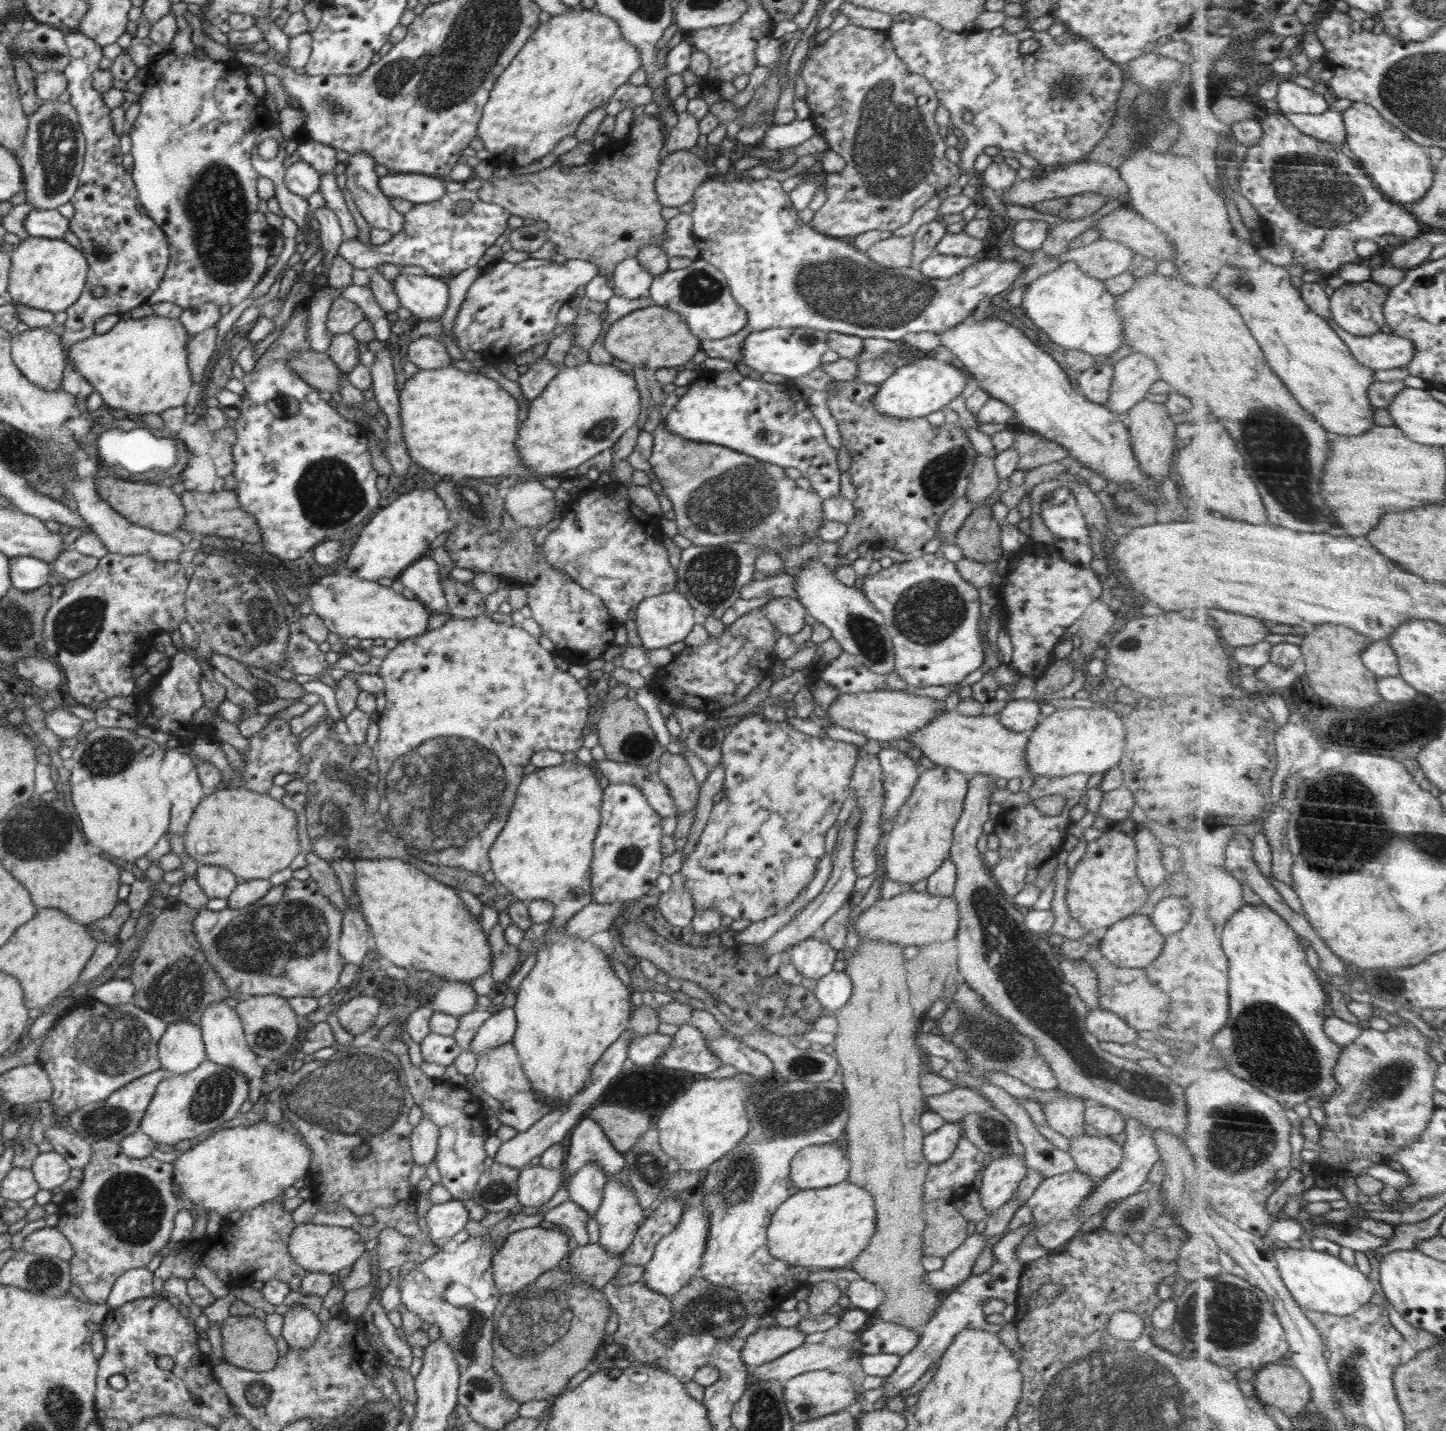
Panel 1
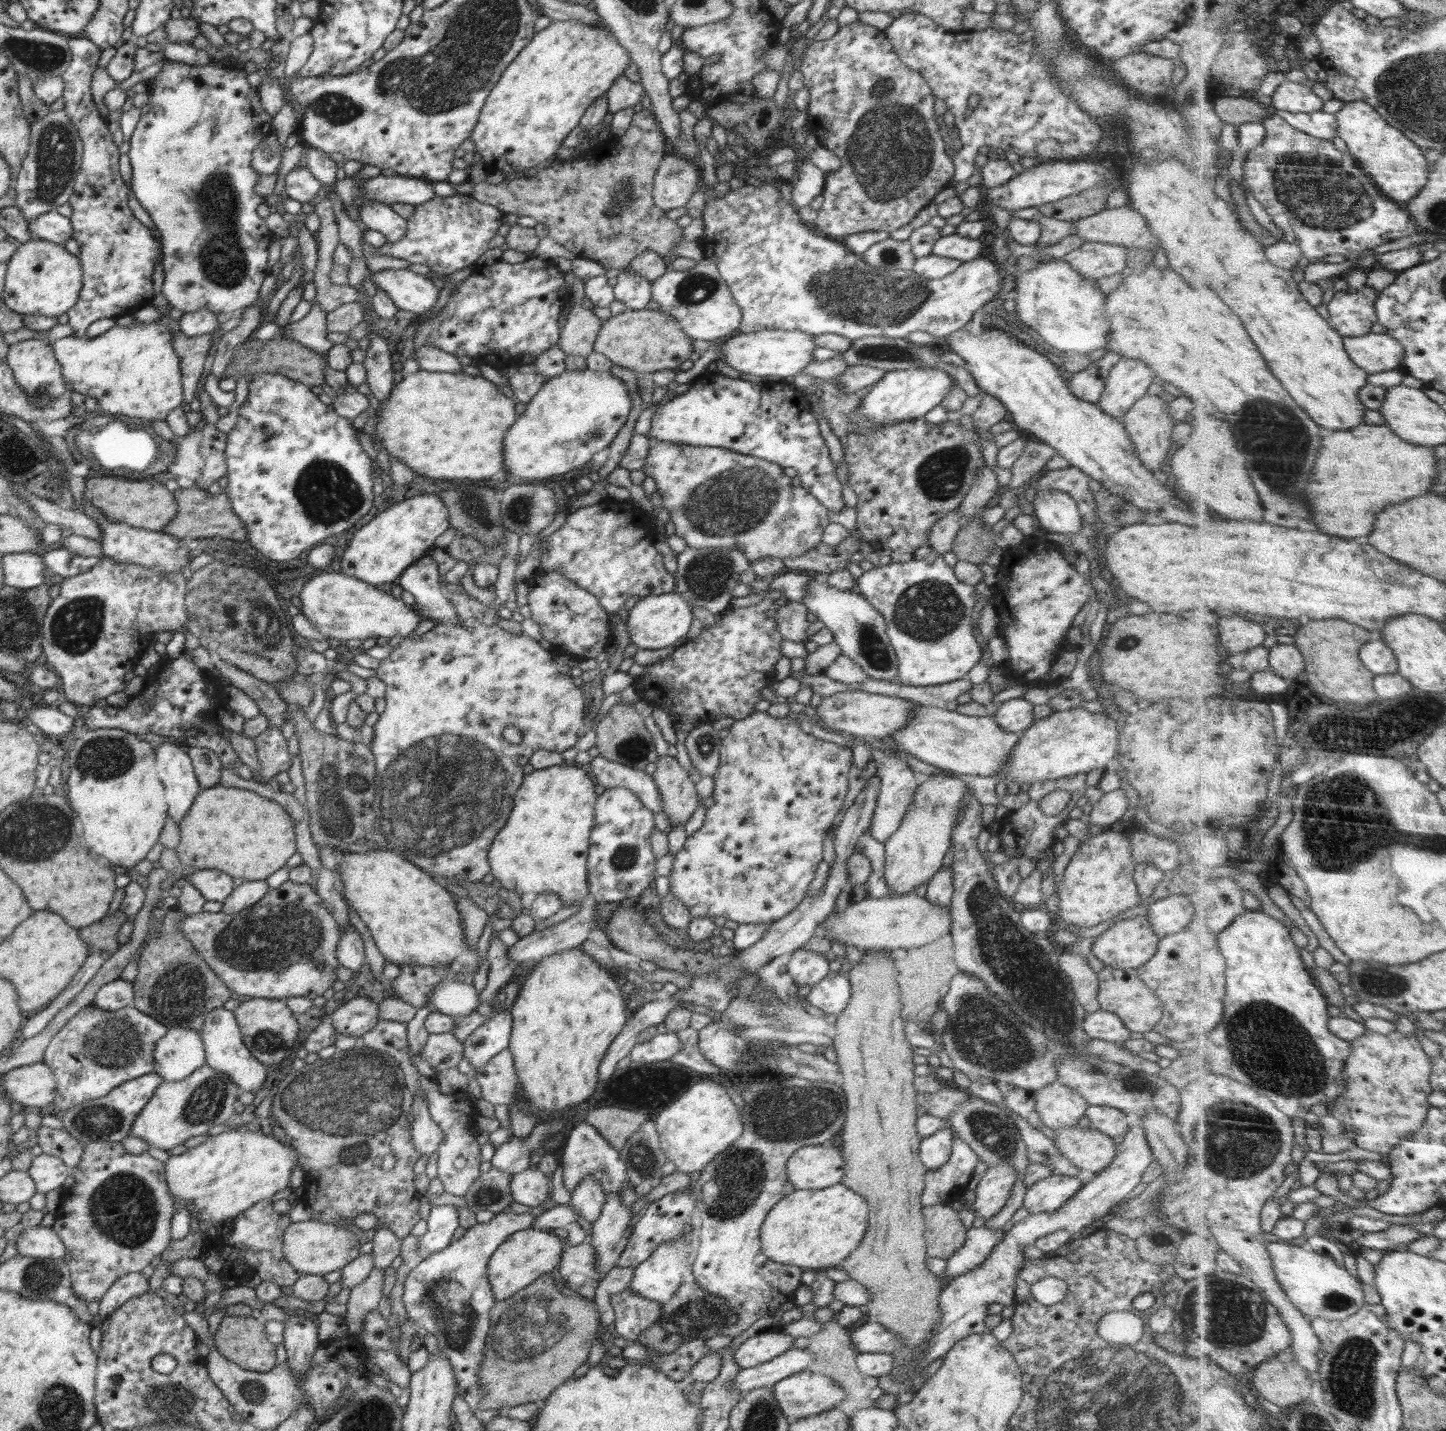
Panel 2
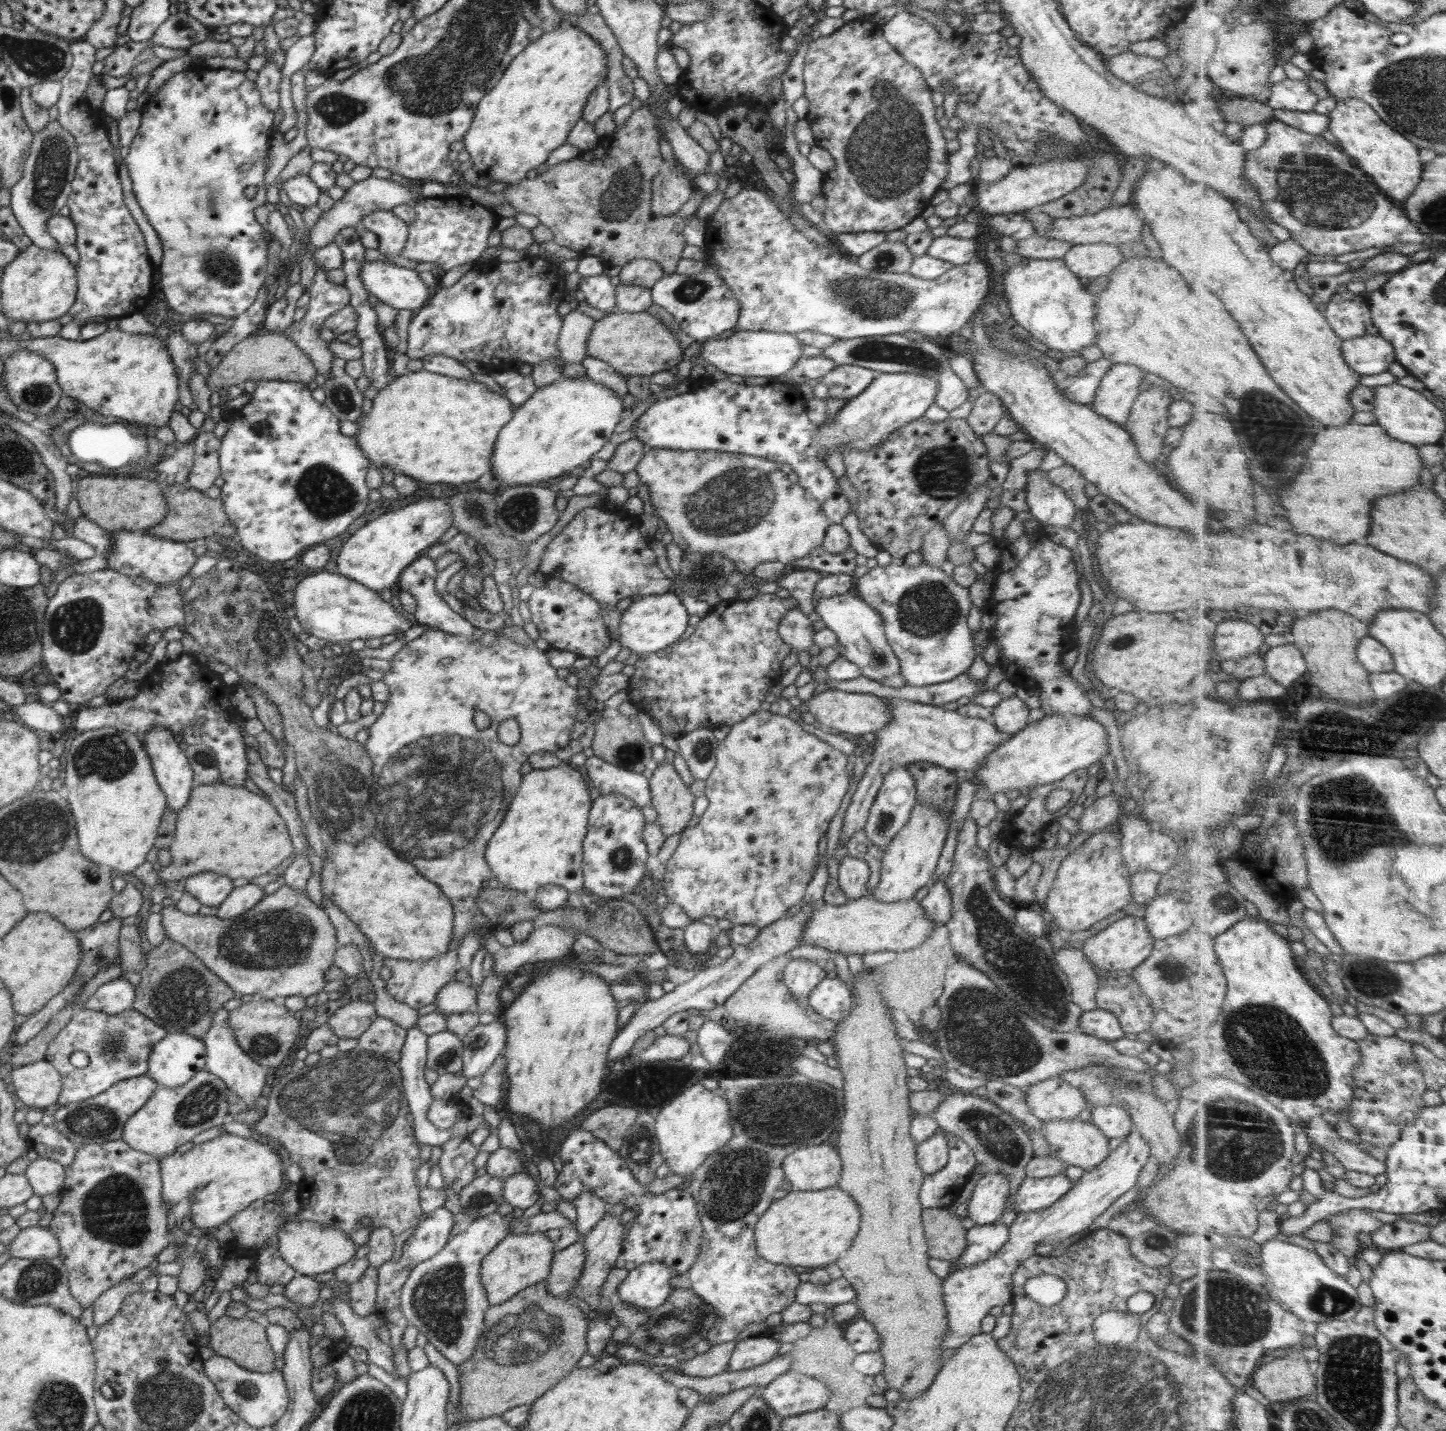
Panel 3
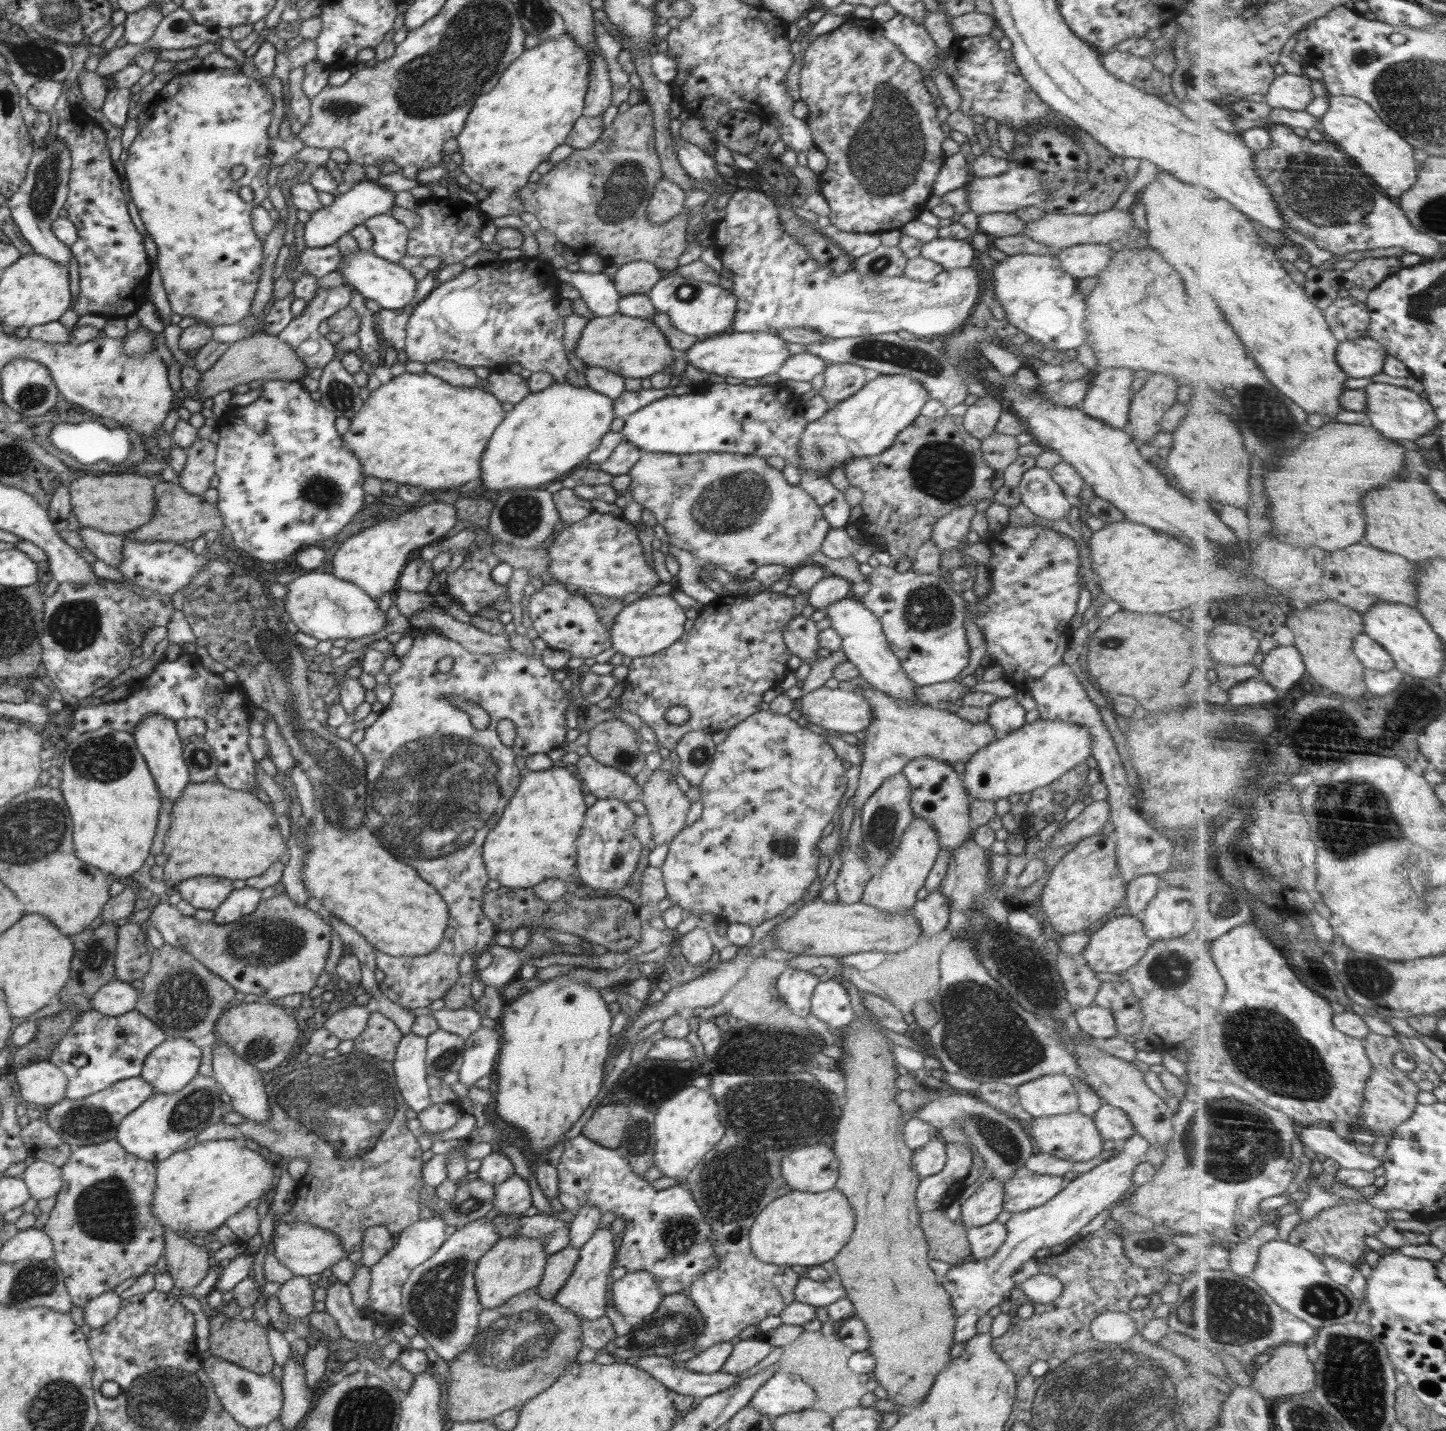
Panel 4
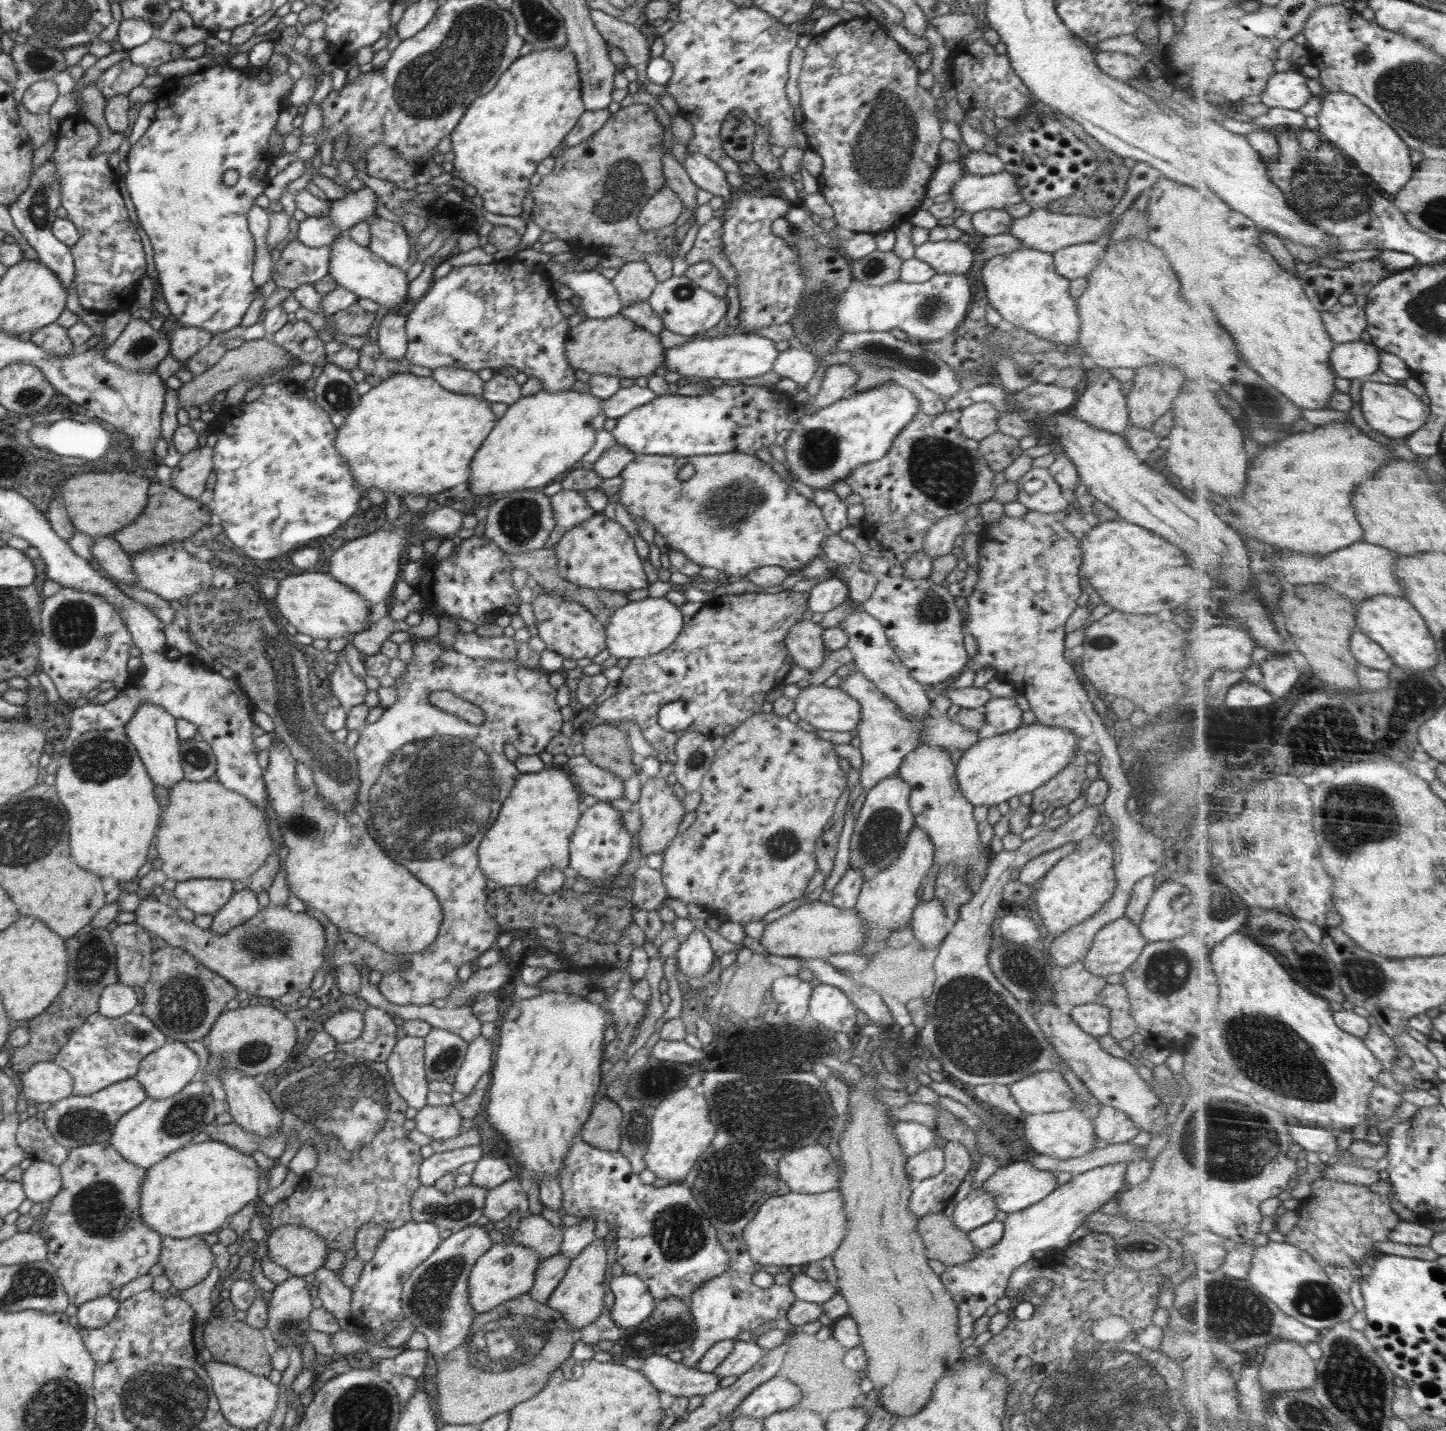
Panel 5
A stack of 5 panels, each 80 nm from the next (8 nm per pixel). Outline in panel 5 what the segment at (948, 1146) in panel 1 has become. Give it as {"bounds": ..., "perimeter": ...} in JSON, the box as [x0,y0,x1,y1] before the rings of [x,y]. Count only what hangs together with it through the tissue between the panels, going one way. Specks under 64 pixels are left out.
{"bounds":[905,1143,945,1183],"perimeter":[[[935,1143],[920,1154],[910,1156],[905,1164],[905,1171],[917,1183],[937,1175],[945,1167],[945,1156],[942,1145]]]}

